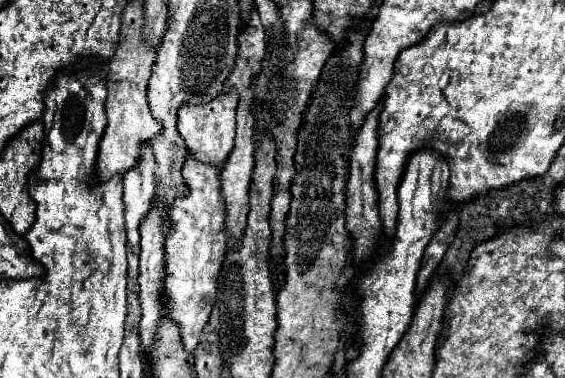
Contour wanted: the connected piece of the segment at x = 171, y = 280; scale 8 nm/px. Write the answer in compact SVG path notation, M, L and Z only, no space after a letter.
M187 153L181 175L187 189L185 195L177 197L171 205L171 231L165 241L165 309L167 317L179 325L183 349L193 357L215 303L217 277L227 251L227 231L225 201L221 197L221 169L201 163L193 153Z

